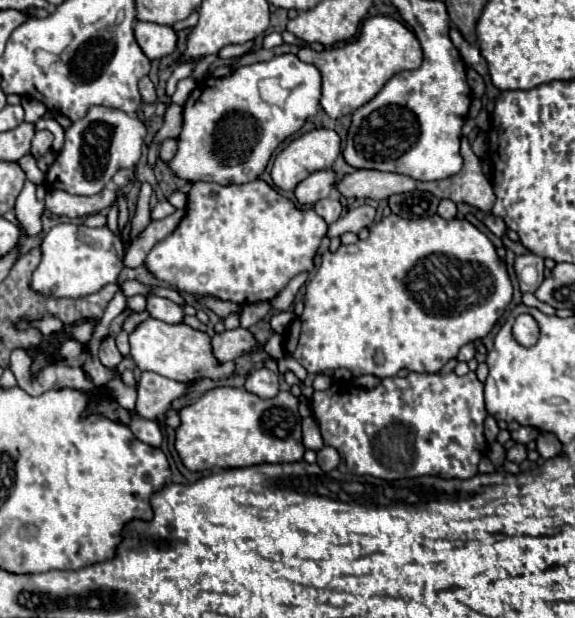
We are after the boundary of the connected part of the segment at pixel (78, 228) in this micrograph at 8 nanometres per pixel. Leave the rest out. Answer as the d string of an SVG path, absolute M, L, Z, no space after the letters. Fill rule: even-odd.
M58 224L44 234L40 252L42 258L32 274L30 288L46 298L82 298L94 294L106 284L116 282L124 268L122 242L106 226L88 228L84 224Z

